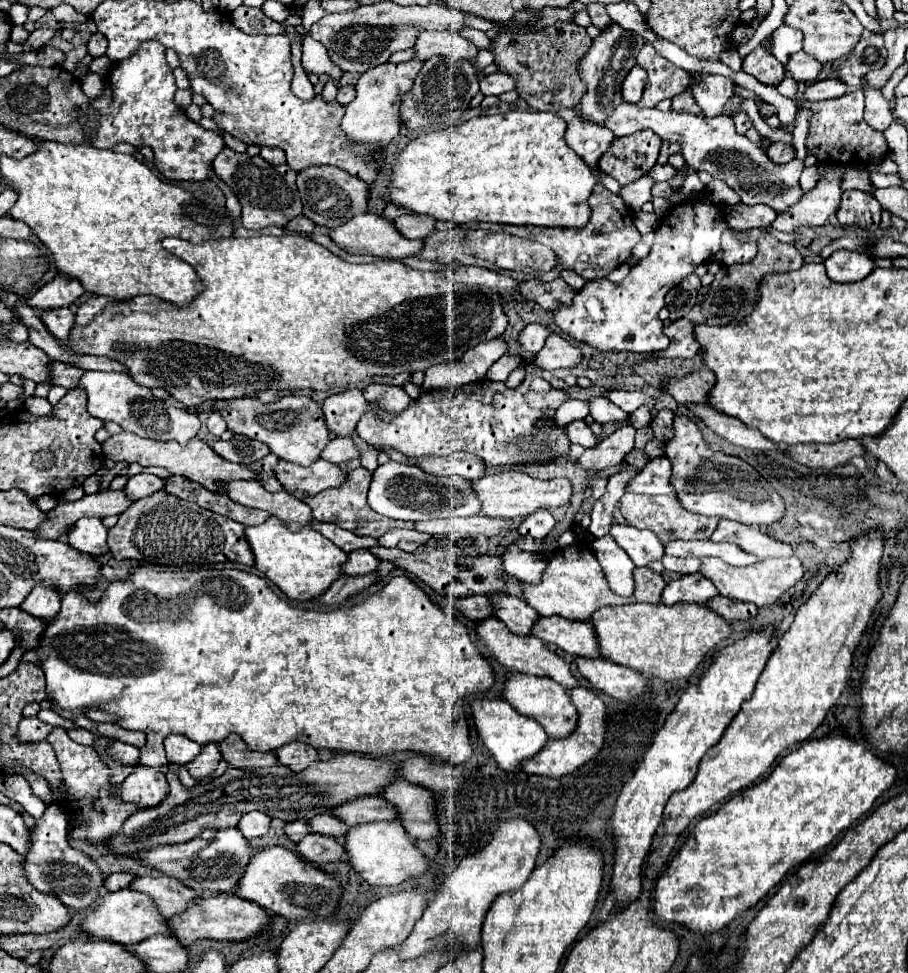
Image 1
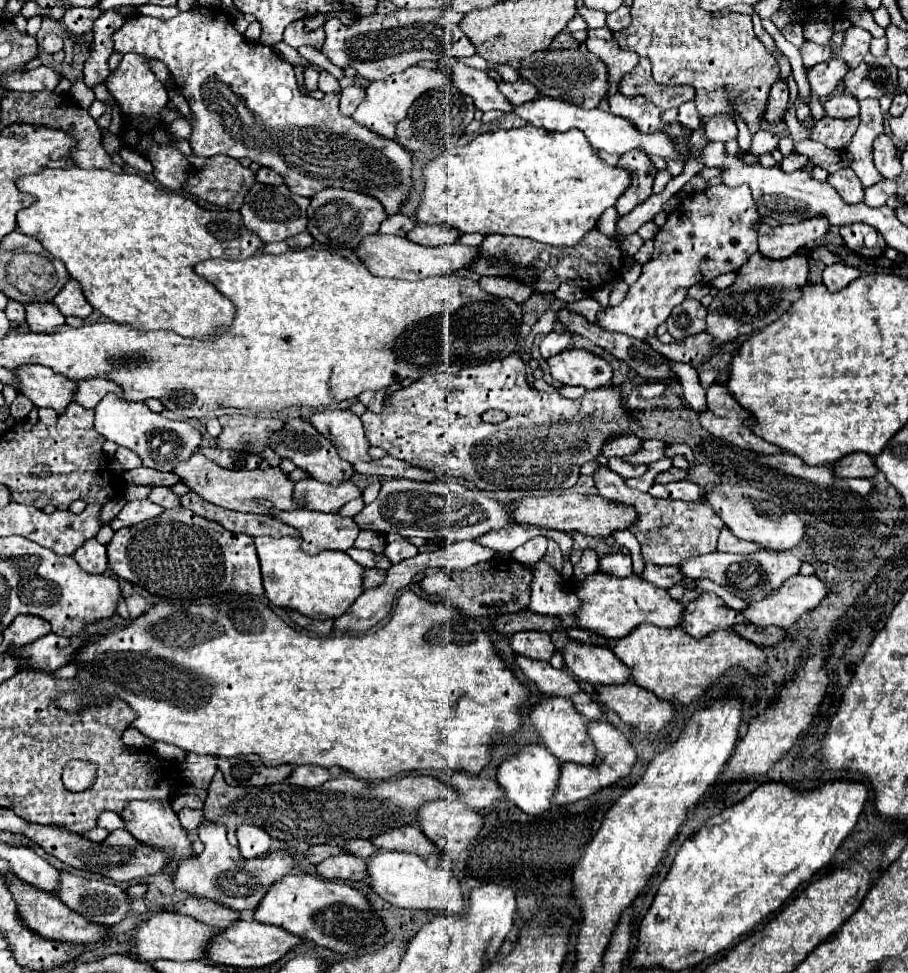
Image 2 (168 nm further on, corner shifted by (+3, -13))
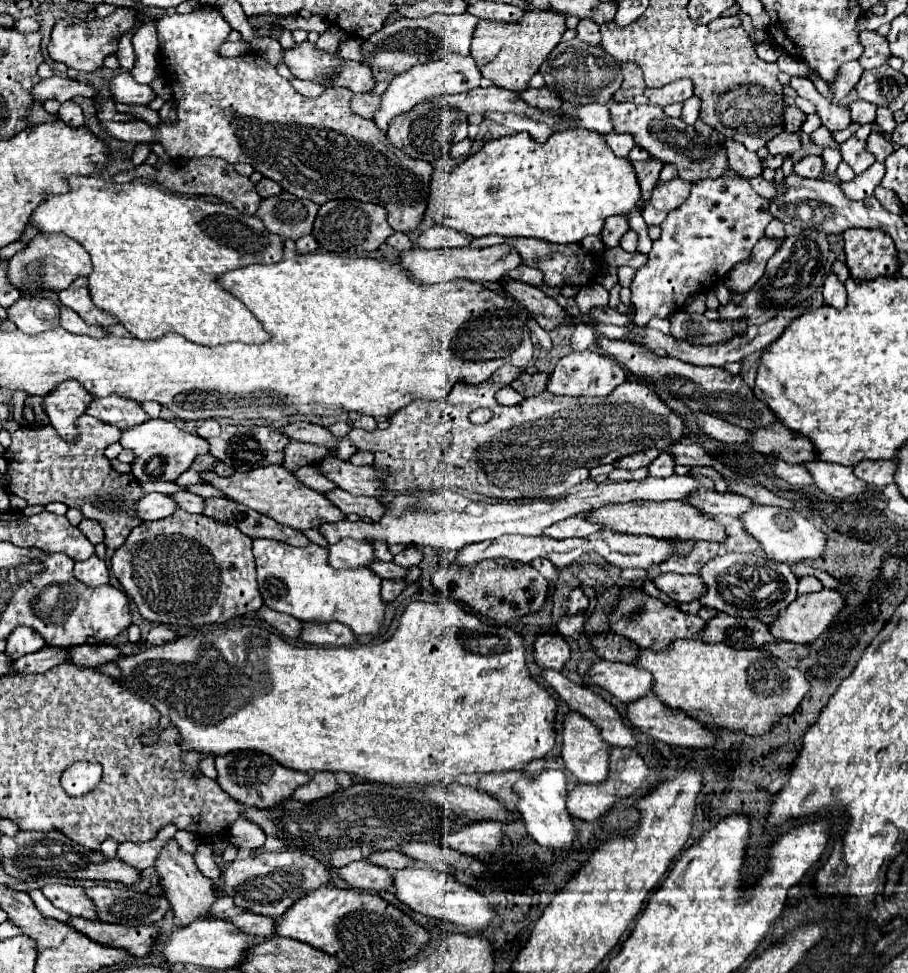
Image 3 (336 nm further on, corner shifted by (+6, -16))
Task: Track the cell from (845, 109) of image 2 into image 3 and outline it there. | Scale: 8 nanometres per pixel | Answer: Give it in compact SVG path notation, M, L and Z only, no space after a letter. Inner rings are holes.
M856 100L850 104L850 116L852 116L852 122L858 122L858 124L874 124L876 106L866 100Z

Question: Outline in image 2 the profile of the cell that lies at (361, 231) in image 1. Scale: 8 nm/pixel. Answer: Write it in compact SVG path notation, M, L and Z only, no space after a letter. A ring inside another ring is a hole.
M375 233L375 235L365 235L361 239L361 243L355 247L355 255L373 275L415 281L415 279L425 279L431 275L447 275L457 269L463 269L479 257L479 249L467 247L461 243L451 243L451 245L443 245L443 247L421 247L421 245L413 245L405 237Z

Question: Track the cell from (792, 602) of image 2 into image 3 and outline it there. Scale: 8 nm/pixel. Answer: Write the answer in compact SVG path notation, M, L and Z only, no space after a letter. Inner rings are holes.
M820 590L816 594L808 596L798 596L796 602L792 602L786 610L780 612L778 620L770 626L770 632L784 642L794 642L794 644L812 644L818 640L828 626L838 618L840 610L846 606L846 598L838 590Z

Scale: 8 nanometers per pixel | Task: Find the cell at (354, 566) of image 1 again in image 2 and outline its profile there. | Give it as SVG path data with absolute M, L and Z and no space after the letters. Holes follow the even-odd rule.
M365 569L363 573L363 589L373 589L381 585L381 579L385 579L385 571L381 569Z

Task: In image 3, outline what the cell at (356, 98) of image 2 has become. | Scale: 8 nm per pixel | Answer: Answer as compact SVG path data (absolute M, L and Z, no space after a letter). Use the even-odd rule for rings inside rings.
M354 94L352 96L352 108L362 118L374 118L378 106L380 106L378 94Z

